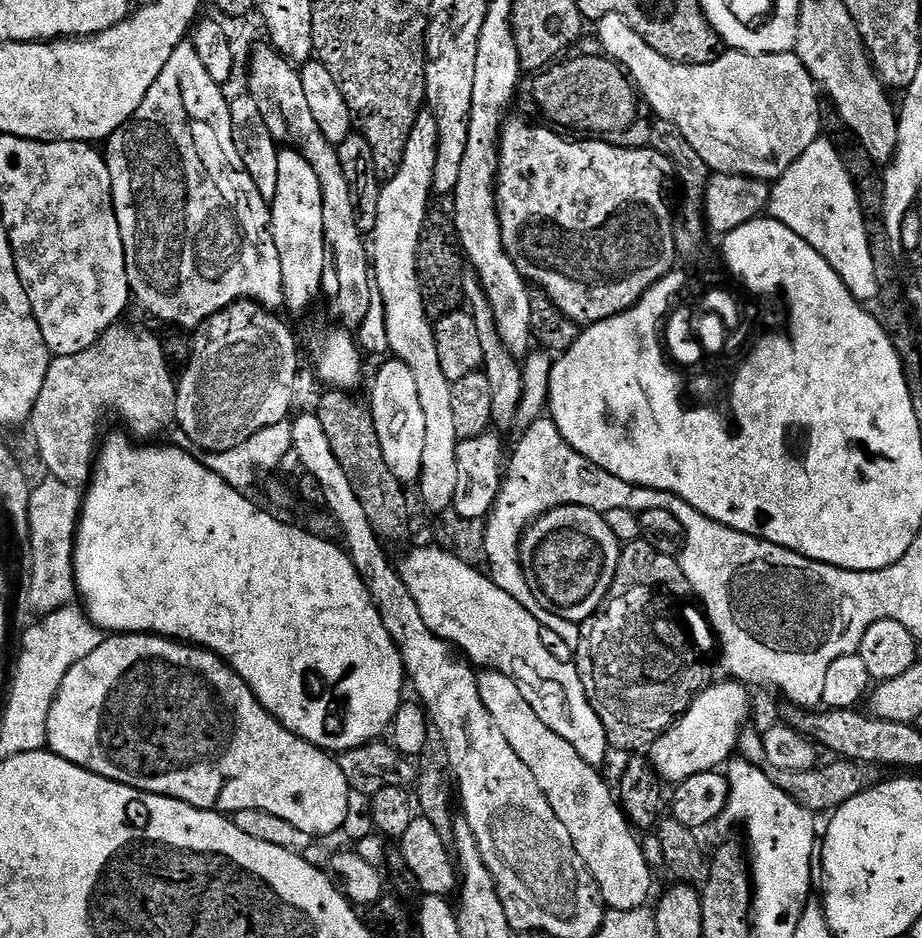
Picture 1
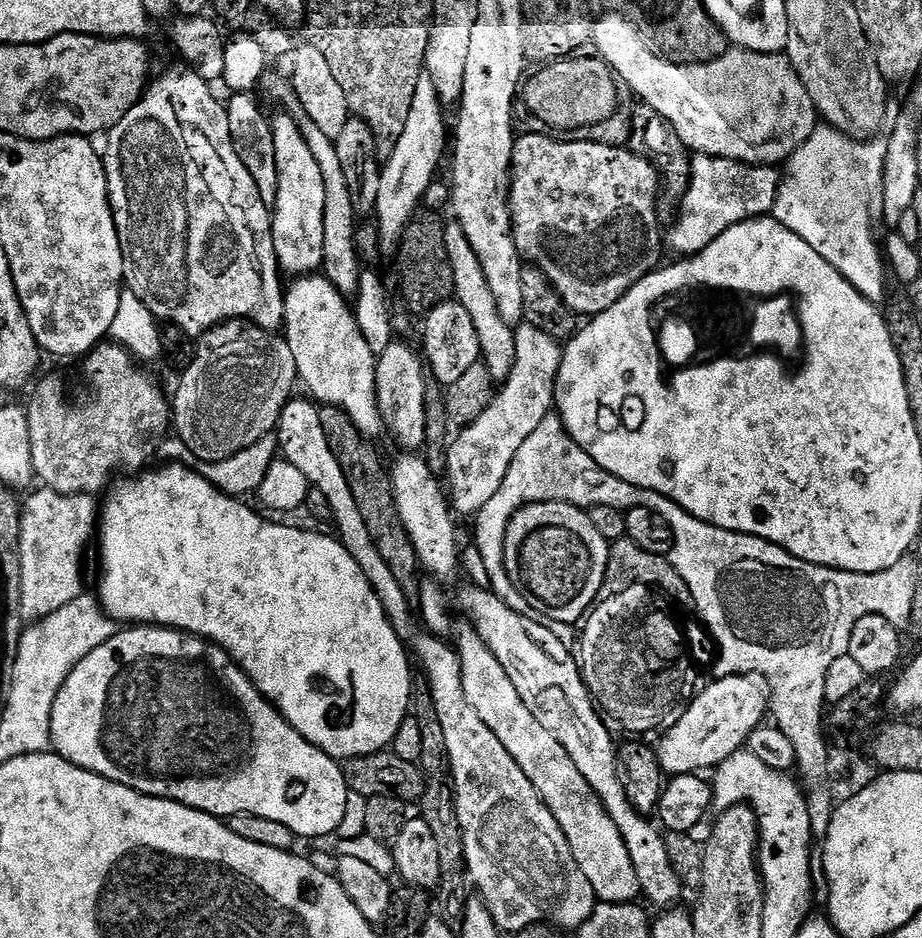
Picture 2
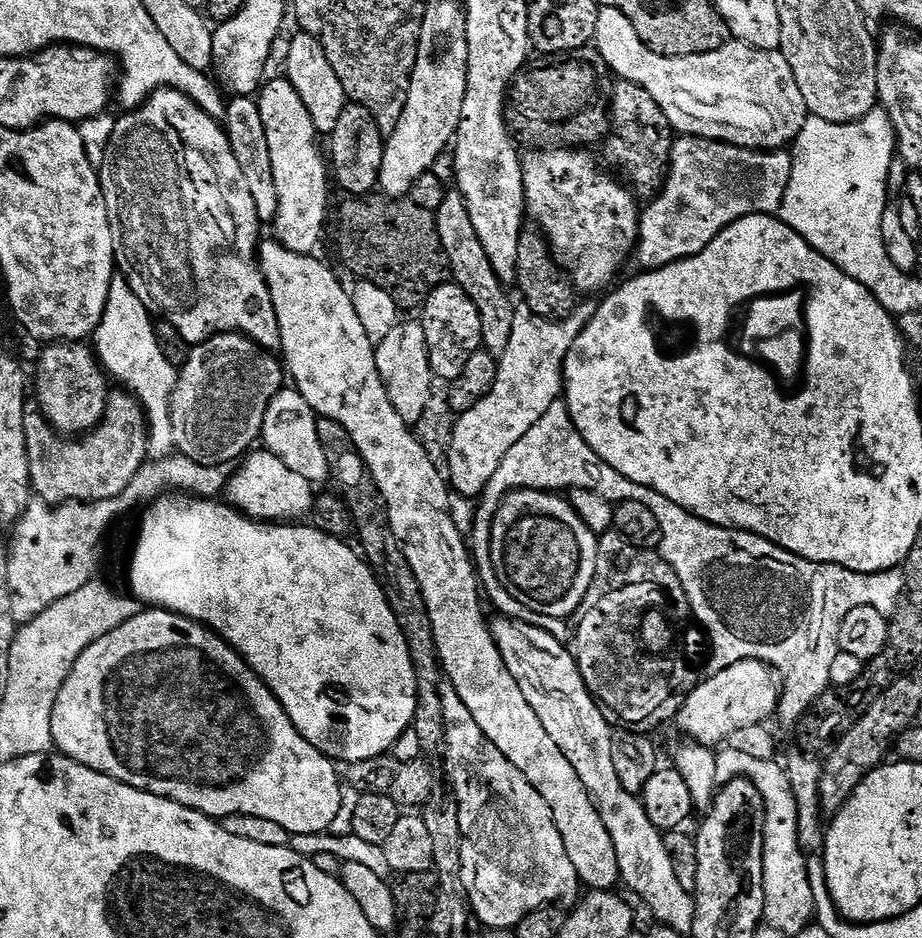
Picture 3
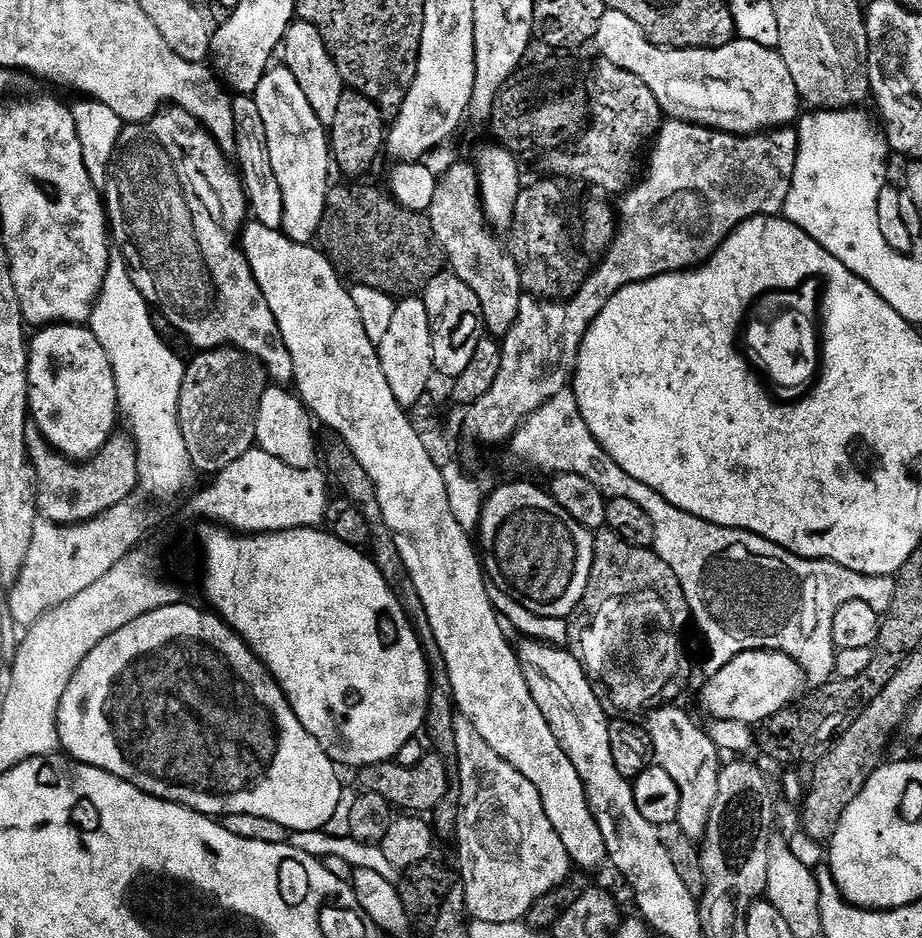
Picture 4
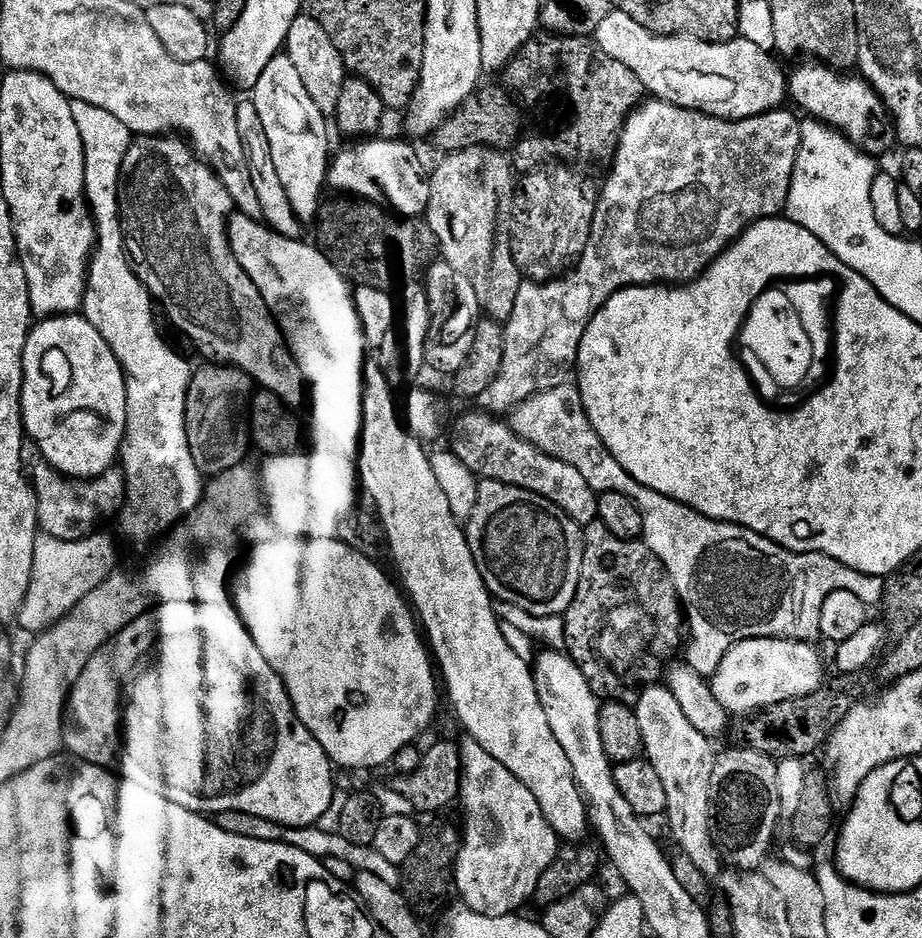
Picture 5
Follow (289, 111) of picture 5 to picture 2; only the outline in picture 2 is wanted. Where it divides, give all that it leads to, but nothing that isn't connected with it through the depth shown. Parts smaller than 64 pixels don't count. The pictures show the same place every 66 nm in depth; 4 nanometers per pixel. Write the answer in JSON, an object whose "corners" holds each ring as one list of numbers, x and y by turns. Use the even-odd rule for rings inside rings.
{"corners":[[279,115,271,117,274,158,278,162,278,194,271,209,276,260,285,273,312,274,324,262,326,182,322,182,322,170,318,170,318,161,310,154,310,146,306,146,296,119]]}

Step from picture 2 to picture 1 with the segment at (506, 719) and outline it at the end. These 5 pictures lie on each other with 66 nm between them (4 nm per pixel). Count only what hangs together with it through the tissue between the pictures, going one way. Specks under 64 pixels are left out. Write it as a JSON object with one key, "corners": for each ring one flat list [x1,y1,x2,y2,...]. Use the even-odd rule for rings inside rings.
{"corners":[[484,670,477,675,476,685,486,710,490,710,490,718,494,718,498,730,502,730,502,735,506,737,506,742,510,742,510,746,514,746,514,754,518,754,518,758,522,758,522,762,526,762,526,766,530,766,530,774,534,774,538,786,542,786,542,794,546,794,558,822,562,822,562,826,566,826,566,830,574,842,574,850,578,850,582,862,586,862,605,905,609,909,617,908,618,910,634,910,645,907,649,903,648,895,652,892,652,872,654,870,644,856,644,847,641,841,639,839,636,841,637,833,629,824,627,817,624,816,613,789,611,787,608,789,604,785,603,778,596,773,599,771,584,761,578,754,578,750,574,750,574,746,570,746,570,742,566,742,566,738,558,738,558,734,554,734,554,730,550,730,546,726,546,722,542,722,542,718,538,718,538,714,534,714,534,706,530,706,530,702,526,702,526,698,522,698,522,690,518,690,518,686,513,680,506,678,501,672]]}

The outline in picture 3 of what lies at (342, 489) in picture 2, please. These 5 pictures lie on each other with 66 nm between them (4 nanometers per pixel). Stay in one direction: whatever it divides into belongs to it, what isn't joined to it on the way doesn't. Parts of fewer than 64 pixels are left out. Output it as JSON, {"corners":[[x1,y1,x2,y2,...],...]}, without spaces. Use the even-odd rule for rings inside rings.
{"corners":[[284,386,269,402,269,408,265,414,262,444,270,454,286,462,286,466,290,466,294,474,302,474,302,478,306,478,314,486,324,486,320,484,326,483,328,475,334,472,328,452,322,446,322,438,318,438,316,412,295,387]]}

